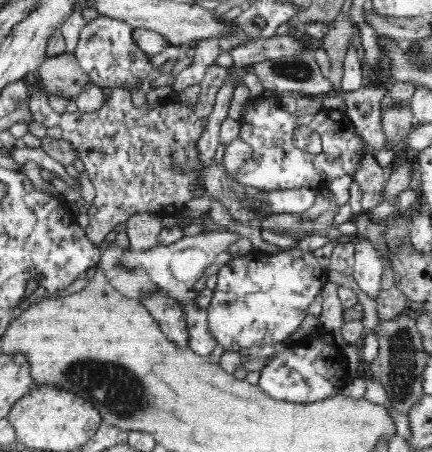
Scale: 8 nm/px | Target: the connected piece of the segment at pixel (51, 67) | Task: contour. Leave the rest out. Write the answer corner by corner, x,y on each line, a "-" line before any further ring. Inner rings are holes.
73,54
47,57
38,67
38,74
40,87
54,96
75,98
80,92
95,86

